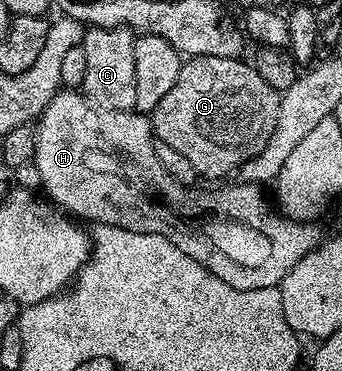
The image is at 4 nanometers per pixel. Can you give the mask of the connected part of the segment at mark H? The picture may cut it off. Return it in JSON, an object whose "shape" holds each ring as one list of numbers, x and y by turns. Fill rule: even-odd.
{"shape":[[60,89,37,119,33,159,42,193,60,211,76,219,84,218,79,220,87,224,160,234,165,240,177,244,185,256,193,256,193,260,213,272,213,276,242,290,278,286,289,268,319,245,321,235,318,225,296,222,293,218,284,218,274,209,271,211,259,191,262,189,254,182,240,181,239,186,223,186,220,190,199,190,175,182,173,176,165,172,161,160,157,160,156,139,146,113,100,110,90,105,78,89,67,89]]}

